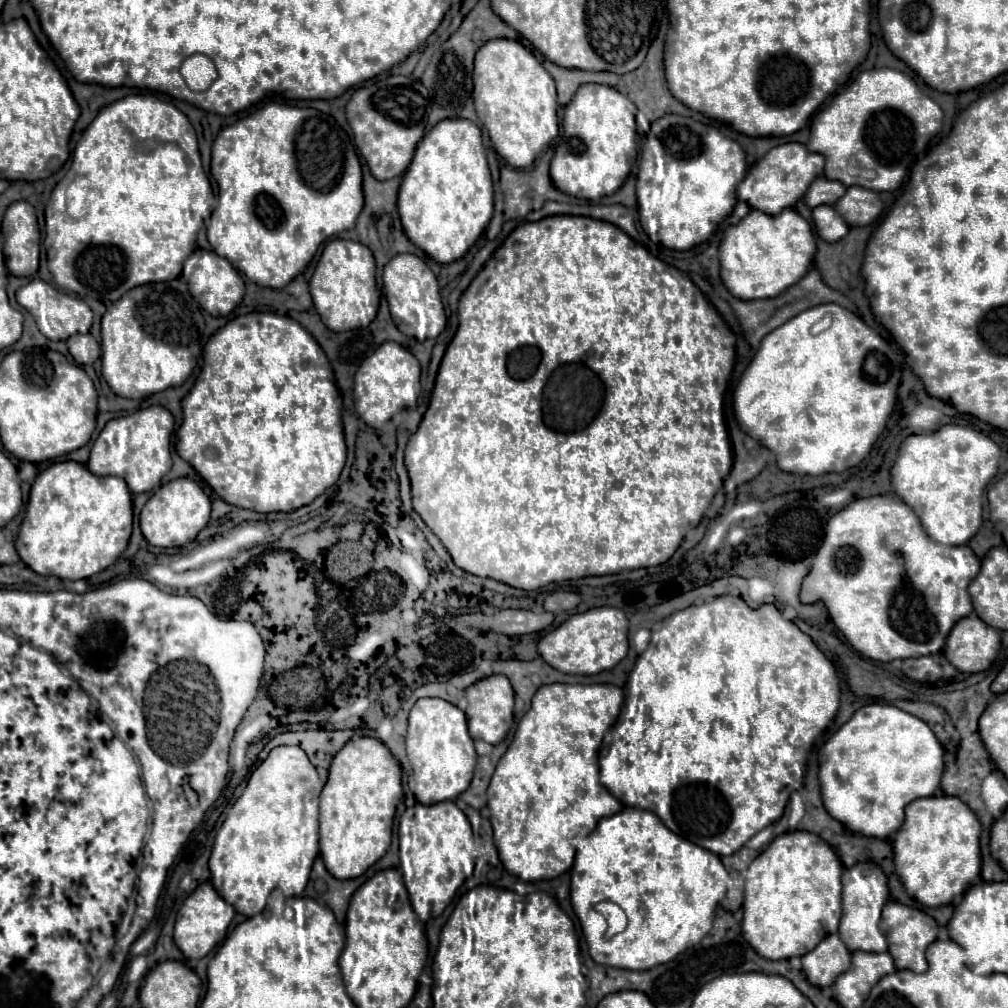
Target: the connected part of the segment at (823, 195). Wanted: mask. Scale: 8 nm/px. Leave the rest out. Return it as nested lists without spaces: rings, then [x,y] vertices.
[[[818,177],[806,191],[804,201],[810,209],[814,209],[818,205],[834,205],[838,201],[838,197],[842,197],[842,193],[846,193],[846,187],[840,181],[830,181],[826,177]]]

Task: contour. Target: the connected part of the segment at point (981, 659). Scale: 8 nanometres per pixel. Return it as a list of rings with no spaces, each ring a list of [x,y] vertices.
[[[968,615],[964,617],[962,621],[958,621],[954,625],[954,629],[950,631],[950,637],[946,641],[946,647],[944,647],[944,655],[946,659],[960,671],[964,673],[980,673],[980,671],[986,671],[992,661],[996,659],[1000,651],[1000,631],[986,625],[978,615]]]

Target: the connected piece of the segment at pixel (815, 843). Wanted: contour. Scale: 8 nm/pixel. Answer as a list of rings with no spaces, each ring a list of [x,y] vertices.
[[[814,833],[778,835],[748,867],[743,888],[742,933],[766,959],[802,957],[822,937],[838,931],[842,915],[842,863],[834,849]]]

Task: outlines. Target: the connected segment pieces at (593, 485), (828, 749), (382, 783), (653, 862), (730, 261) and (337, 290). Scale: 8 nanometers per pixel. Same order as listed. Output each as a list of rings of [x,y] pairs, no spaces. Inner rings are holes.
[[[552,215],[536,223],[524,223],[506,237],[502,247],[494,251],[484,269],[462,293],[458,319],[460,327],[440,363],[428,411],[406,447],[414,509],[422,513],[424,523],[438,535],[456,567],[516,589],[538,591],[553,582],[654,567],[668,561],[688,529],[694,529],[702,521],[734,463],[722,403],[734,367],[736,337],[722,317],[718,317],[714,305],[698,293],[690,277],[650,255],[608,221],[582,215]],[[521,346],[526,346],[522,349],[526,361],[507,361],[510,353]]]
[[[870,703],[858,709],[852,719],[826,741],[820,753],[826,757],[818,771],[826,811],[850,831],[868,837],[888,839],[894,835],[904,821],[904,807],[918,797],[934,795],[944,771],[944,749],[932,729],[918,717],[884,703]]]
[[[374,737],[350,739],[336,755],[330,765],[328,781],[320,793],[320,855],[326,869],[336,879],[352,879],[362,875],[370,865],[374,865],[390,847],[392,841],[392,821],[396,805],[402,799],[402,769],[394,755],[384,743]]]
[[[624,807],[620,813],[598,821],[596,829],[582,839],[582,845],[576,853],[576,861],[572,867],[570,899],[574,913],[582,923],[582,933],[588,941],[590,957],[600,965],[638,971],[672,961],[678,953],[702,941],[702,937],[712,927],[714,911],[720,899],[726,895],[726,881],[728,881],[728,871],[724,869],[716,853],[710,853],[708,849],[690,843],[678,837],[676,833],[670,833],[670,829],[666,829],[666,825],[662,825],[662,821],[658,821],[654,813],[644,809]]]
[[[758,209],[724,231],[720,243],[720,277],[728,291],[738,299],[768,299],[784,293],[790,285],[798,283],[816,251],[814,233],[806,219],[802,219],[794,209],[784,209],[778,215],[766,215]]]
[[[334,239],[324,247],[316,271],[310,279],[310,293],[314,307],[326,327],[332,331],[352,331],[368,327],[374,321],[380,305],[380,291],[376,287],[374,275],[374,255],[366,245],[358,241]]]

